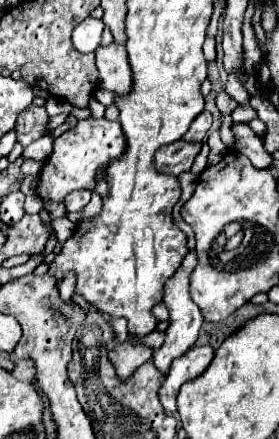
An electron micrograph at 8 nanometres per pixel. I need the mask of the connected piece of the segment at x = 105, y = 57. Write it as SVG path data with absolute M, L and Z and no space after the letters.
M108 45L96 49L96 67L100 71L98 87L114 95L128 95L132 91L132 69L124 45Z

